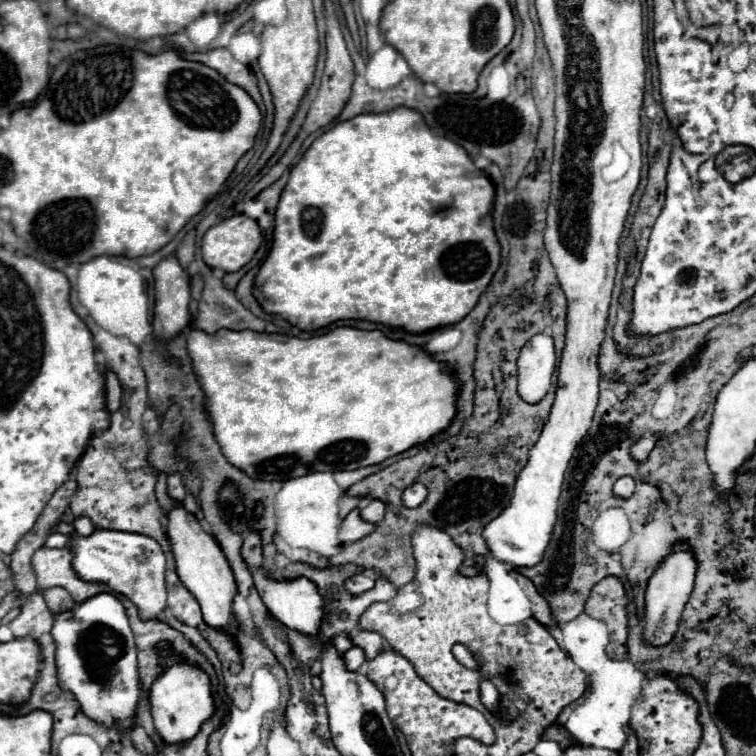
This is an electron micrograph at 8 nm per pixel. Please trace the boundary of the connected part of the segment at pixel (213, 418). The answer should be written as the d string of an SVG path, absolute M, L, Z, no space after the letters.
M350 326L334 328L326 334L312 336L312 338L296 338L286 334L258 334L251 330L233 331L226 328L216 332L214 335L206 332L198 332L194 328L188 330L188 354L192 358L192 368L196 374L196 380L200 388L204 390L204 410L208 414L210 424L214 426L214 438L222 448L222 454L226 460L240 468L250 478L258 480L290 480L296 476L304 476L310 472L338 472L338 470L356 470L362 466L380 464L390 456L396 456L416 444L426 442L440 430L444 430L454 414L454 400L456 400L456 388L458 382L450 372L444 370L444 364L434 362L424 350L410 346L406 342L390 340L380 330L358 330Z

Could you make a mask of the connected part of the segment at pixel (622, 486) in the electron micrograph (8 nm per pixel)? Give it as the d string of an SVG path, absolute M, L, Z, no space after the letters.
M624 476L624 478L618 478L614 488L612 488L614 496L618 498L630 498L634 494L634 480L630 476Z

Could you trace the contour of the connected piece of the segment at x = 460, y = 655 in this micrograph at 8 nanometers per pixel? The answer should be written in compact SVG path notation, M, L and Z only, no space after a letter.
M456 644L454 646L454 656L456 656L456 660L460 662L460 664L464 664L464 666L468 666L468 668L476 668L478 666L478 658L474 658L474 654L470 652L470 650L466 650L462 644Z

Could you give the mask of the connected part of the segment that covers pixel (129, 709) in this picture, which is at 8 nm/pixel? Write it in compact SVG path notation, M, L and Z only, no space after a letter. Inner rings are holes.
M98 594L74 610L62 612L54 618L52 636L56 642L56 664L62 688L70 690L82 706L82 712L96 722L114 726L120 724L122 730L134 726L136 706L142 696L138 680L136 644L130 630L124 606L112 594ZM116 646L118 656L108 658L106 648Z

